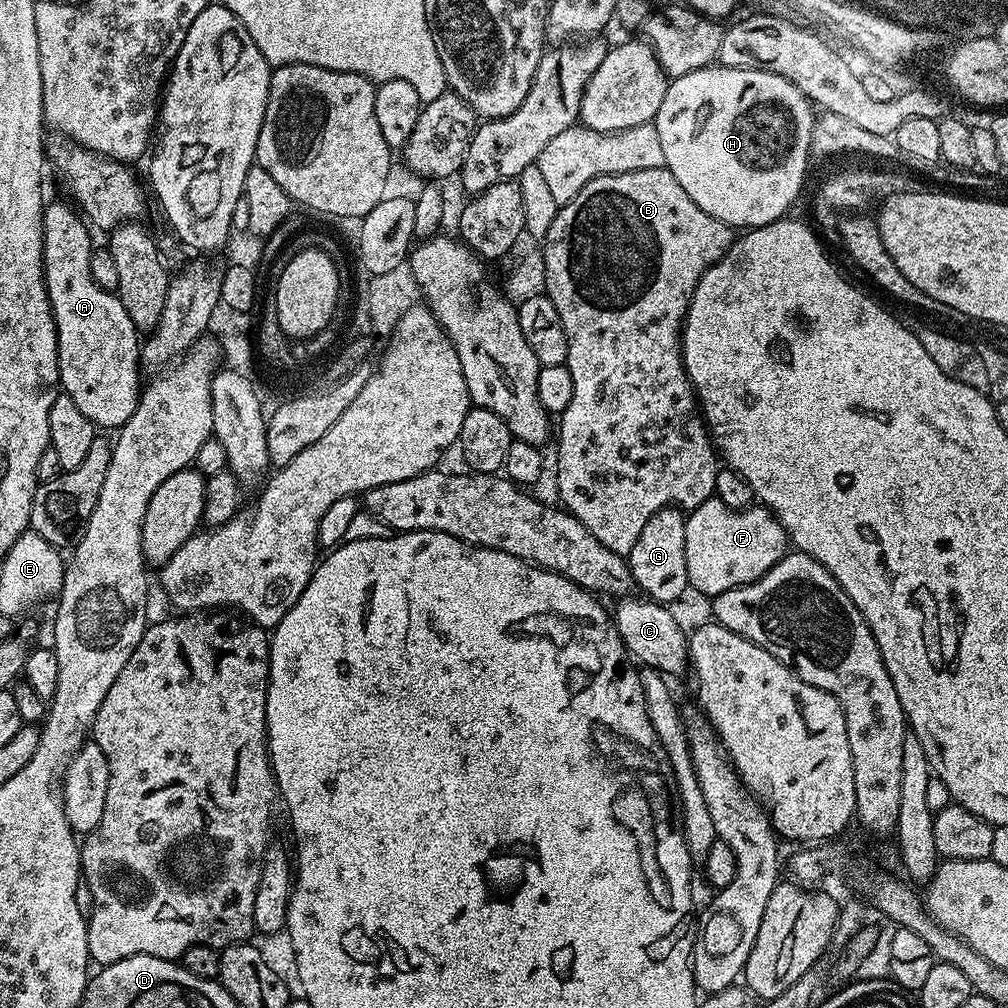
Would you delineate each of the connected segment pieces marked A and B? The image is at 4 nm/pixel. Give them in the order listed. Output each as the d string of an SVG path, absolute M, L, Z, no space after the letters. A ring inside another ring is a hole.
M48 202L44 206L44 281L48 301L52 307L52 317L56 323L60 388L63 395L74 398L78 410L82 410L82 414L86 414L86 418L90 418L90 422L94 422L97 429L119 430L134 414L140 401L142 340L141 337L136 337L139 336L138 330L130 314L126 314L126 306L122 306L120 297L94 282L94 274L90 270L90 258L94 247L91 236L93 233L85 217L71 203L69 204Z
M665 167L595 177L592 181L582 186L582 190L578 191L577 196L570 203L563 205L559 209L553 224L549 228L549 232L542 239L545 258L545 293L550 298L550 302L554 302L554 310L558 310L558 318L562 318L562 326L566 329L566 342L568 343L567 366L570 370L570 378L574 378L574 398L570 398L570 406L566 406L566 410L559 413L558 416L558 420L560 420L560 441L556 444L556 488L560 491L561 498L564 499L562 504L567 512L574 518L578 518L578 522L582 522L582 526L586 526L586 530L590 530L590 534L594 534L594 538L598 538L598 542L602 542L602 546L606 546L606 550L614 550L614 554L618 554L619 556L626 558L630 554L630 550L634 550L634 542L638 542L638 534L642 534L642 529L646 527L646 522L650 522L650 518L654 518L654 514L658 514L663 508L674 507L681 510L691 510L702 506L702 502L713 499L716 490L718 452L712 443L710 429L704 423L704 417L698 407L696 392L692 389L692 383L684 369L684 355L680 353L680 334L684 330L684 319L686 318L688 307L692 301L692 295L702 278L702 274L709 266L717 264L727 254L729 248L732 247L733 239L733 229L729 228L727 224L723 224L718 218L706 214L706 210L702 210L702 206L698 206L694 202L694 198L690 198L690 194L686 194L686 190L682 190L682 186L678 186L678 178L674 178L674 174L670 174L670 170Z

